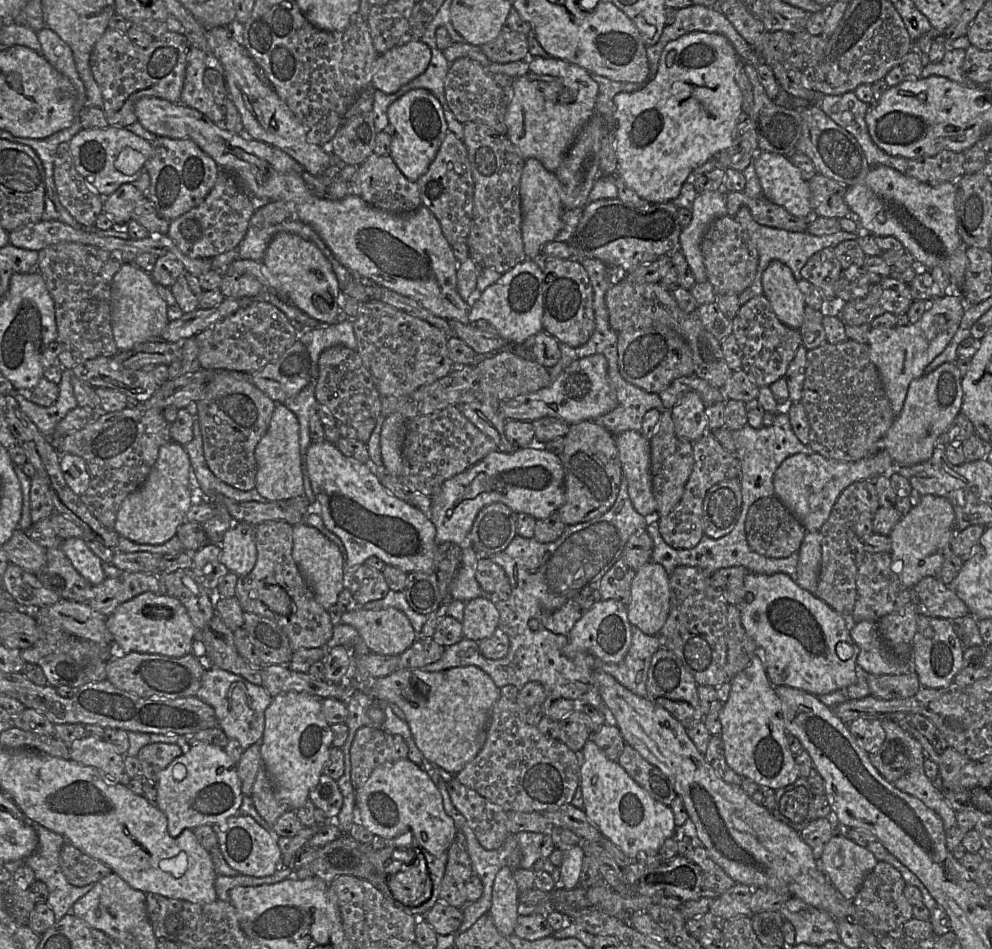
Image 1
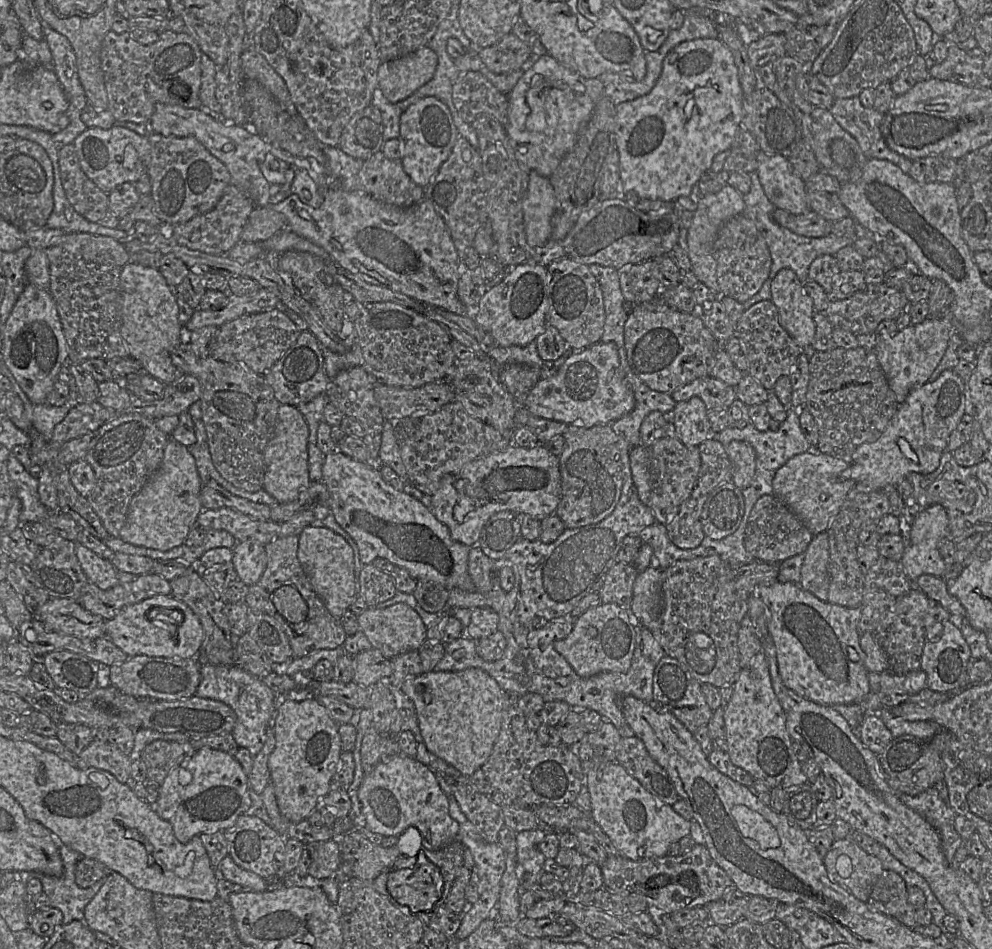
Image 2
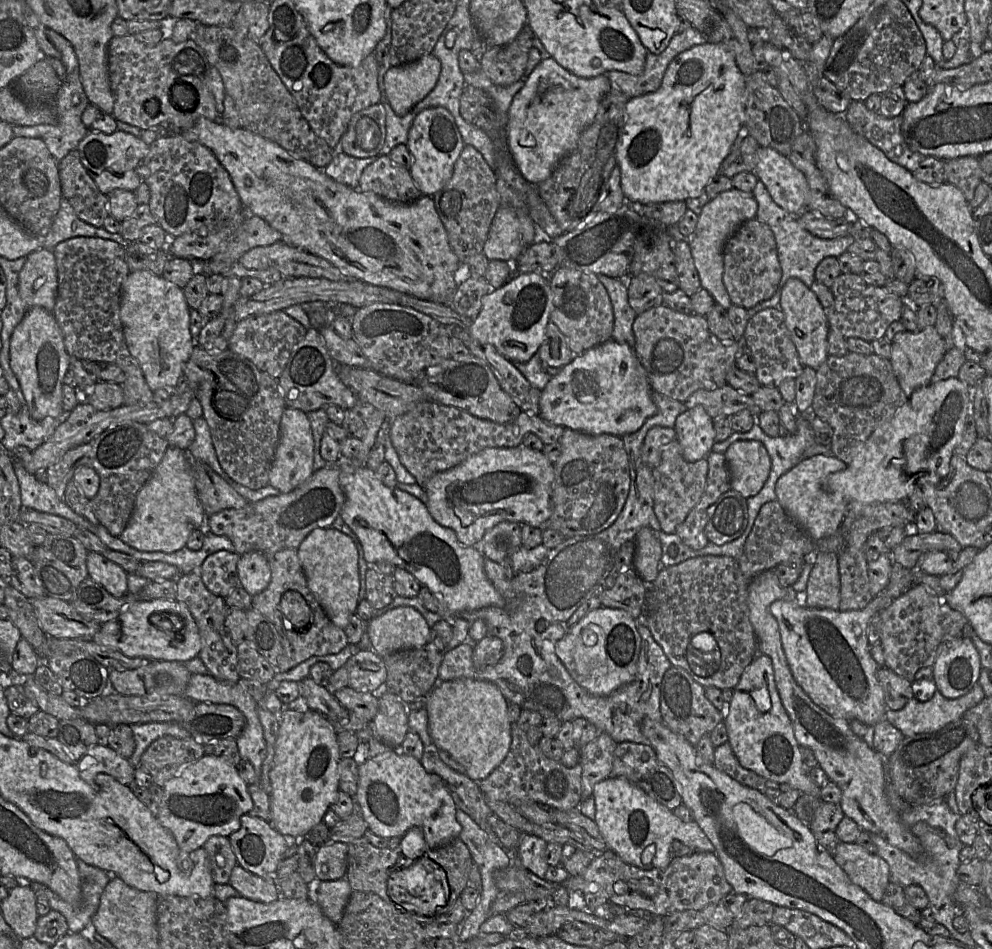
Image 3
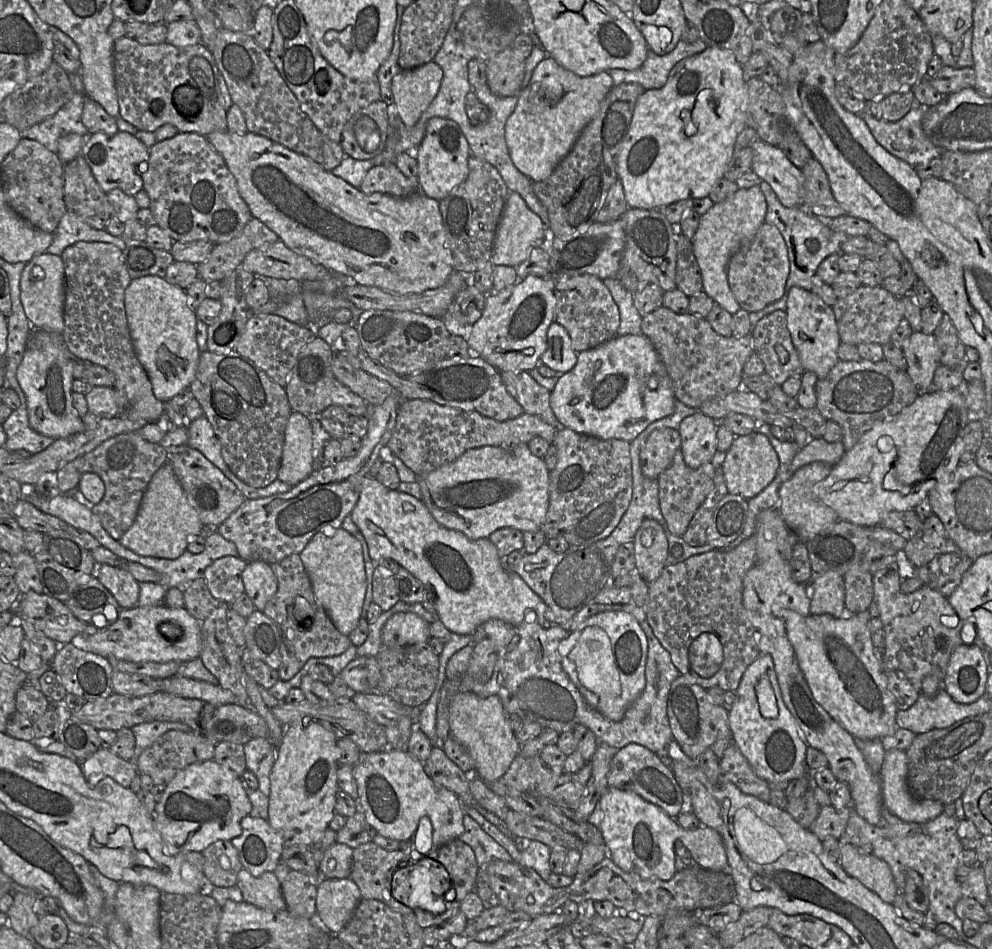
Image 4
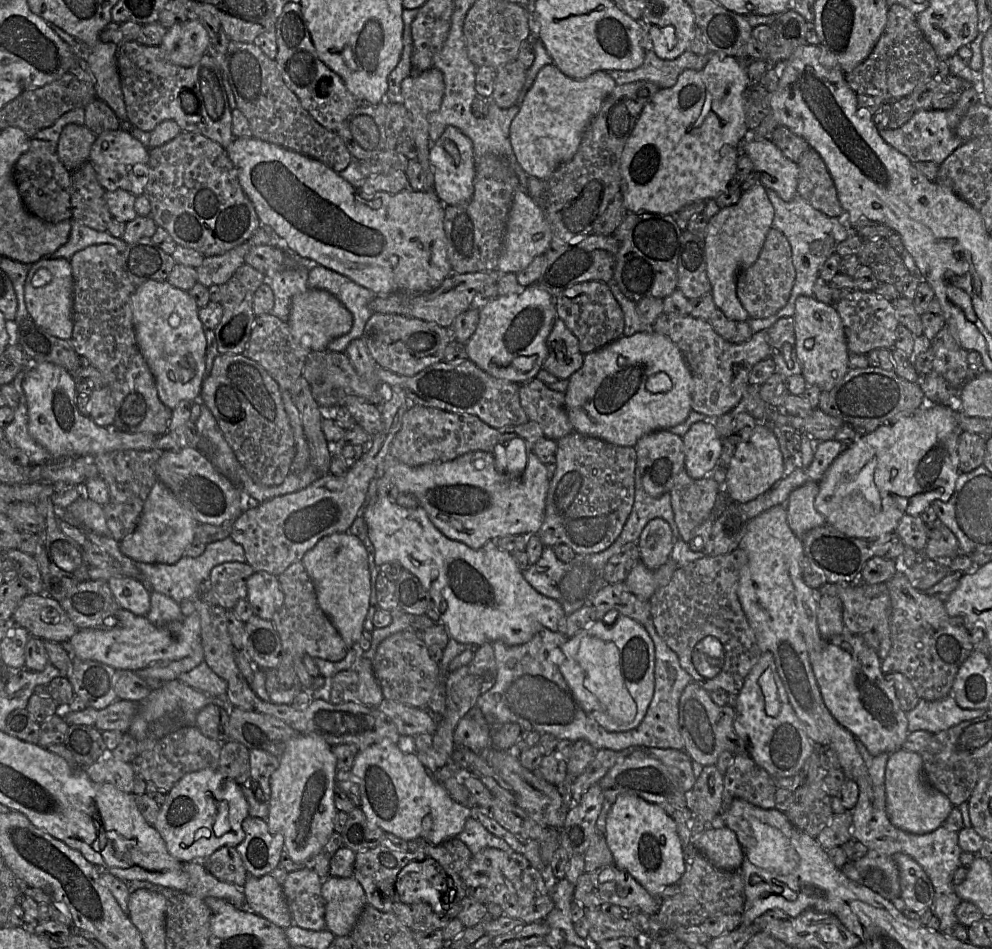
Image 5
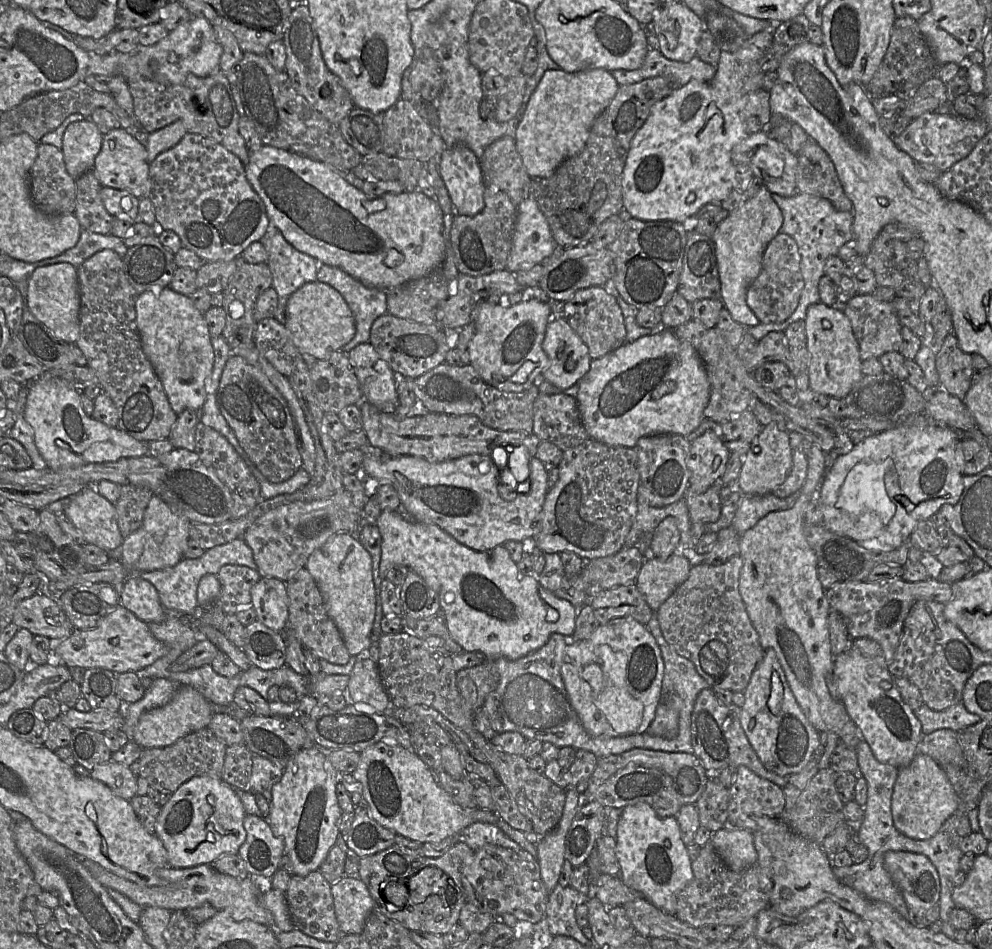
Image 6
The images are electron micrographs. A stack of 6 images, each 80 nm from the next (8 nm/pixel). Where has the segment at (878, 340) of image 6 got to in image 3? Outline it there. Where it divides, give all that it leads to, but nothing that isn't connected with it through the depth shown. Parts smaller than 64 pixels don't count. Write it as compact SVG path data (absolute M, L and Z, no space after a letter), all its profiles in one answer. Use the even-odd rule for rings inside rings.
M867 286L858 294L845 299L835 299L833 305L825 309L830 330L845 339L860 338L867 342L882 339L891 323L899 321L907 300L888 291L885 287Z

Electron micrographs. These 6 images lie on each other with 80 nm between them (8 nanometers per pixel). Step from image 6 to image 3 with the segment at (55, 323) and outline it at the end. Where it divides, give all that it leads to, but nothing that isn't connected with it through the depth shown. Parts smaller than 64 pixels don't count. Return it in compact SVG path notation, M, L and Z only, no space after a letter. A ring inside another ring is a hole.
M40 248L27 256L19 275L20 296L26 307L41 307L53 312L57 290L58 273L53 250Z

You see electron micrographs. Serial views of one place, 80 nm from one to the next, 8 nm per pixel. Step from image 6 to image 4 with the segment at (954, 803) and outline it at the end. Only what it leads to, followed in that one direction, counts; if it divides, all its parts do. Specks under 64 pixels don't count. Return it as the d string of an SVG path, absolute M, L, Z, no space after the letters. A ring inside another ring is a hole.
M886 751L880 772L883 806L896 817L910 823L925 823L942 814L942 803L912 795L907 785L907 773L906 752Z

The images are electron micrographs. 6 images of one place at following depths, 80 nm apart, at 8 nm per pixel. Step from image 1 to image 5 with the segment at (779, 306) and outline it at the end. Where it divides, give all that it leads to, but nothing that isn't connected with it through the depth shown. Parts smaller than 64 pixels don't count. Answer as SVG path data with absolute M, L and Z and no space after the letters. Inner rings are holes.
M801 295L795 302L793 319L801 375L807 385L816 385L821 391L832 390L850 370L850 353L843 324L835 306L819 302L813 296Z

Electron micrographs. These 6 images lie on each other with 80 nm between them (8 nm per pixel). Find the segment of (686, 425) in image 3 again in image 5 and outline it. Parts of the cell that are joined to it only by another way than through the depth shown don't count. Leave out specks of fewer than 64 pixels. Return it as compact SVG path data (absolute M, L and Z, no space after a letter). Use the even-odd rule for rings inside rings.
M703 421L691 425L682 437L685 452L685 469L693 479L711 475L719 465L722 443L715 426Z

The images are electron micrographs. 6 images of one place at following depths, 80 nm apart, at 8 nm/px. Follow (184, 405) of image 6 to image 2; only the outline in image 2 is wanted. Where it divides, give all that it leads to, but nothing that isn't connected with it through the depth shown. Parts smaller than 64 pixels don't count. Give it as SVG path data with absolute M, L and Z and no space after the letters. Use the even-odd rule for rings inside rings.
M129 261L120 274L119 293L121 300L121 336L125 347L134 359L138 360L144 372L158 379L165 385L174 380L176 367L170 354L188 332L179 321L179 306L172 288L167 284L159 270Z

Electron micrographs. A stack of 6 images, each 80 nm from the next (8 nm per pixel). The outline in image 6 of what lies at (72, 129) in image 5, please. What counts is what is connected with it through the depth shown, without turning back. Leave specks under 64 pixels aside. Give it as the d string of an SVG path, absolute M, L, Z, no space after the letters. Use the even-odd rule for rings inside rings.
M90 119L68 125L63 135L61 151L67 172L73 179L93 170L102 140L103 135Z

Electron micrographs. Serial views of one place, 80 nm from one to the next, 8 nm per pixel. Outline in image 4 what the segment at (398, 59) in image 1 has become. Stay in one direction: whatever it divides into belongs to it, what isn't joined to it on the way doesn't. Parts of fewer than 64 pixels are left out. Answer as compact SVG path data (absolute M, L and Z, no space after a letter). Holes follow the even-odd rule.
M434 61L410 70L401 70L391 81L396 111L407 128L418 122L436 97L443 71Z

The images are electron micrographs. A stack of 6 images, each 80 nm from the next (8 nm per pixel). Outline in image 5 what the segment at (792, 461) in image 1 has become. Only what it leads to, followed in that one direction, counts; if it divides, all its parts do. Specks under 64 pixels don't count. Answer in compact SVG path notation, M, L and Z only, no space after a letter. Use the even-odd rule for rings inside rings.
M808 481L792 491L786 502L788 525L800 539L809 530L826 524L825 517L815 508L819 489L819 483Z

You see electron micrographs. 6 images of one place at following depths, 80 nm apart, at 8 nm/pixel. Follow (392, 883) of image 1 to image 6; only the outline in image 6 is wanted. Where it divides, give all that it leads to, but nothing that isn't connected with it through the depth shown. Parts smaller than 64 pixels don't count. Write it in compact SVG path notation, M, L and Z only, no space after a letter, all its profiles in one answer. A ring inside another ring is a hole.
M428 866L408 878L409 899L407 905L420 903L430 895L443 896L446 884L452 881L439 868Z

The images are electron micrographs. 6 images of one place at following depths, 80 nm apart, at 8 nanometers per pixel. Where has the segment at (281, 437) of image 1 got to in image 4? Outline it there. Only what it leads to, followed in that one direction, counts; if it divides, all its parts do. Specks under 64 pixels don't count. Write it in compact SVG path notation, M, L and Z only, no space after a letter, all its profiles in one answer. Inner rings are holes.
M293 411L288 419L277 479L296 486L313 473L313 429L310 419Z

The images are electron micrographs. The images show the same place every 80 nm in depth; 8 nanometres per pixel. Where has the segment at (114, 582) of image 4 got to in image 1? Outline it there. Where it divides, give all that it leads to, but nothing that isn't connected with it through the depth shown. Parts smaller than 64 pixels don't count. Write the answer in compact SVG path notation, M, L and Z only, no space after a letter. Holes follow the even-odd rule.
M68 538L60 541L60 548L71 561L79 574L92 586L106 579L103 562L81 538Z

